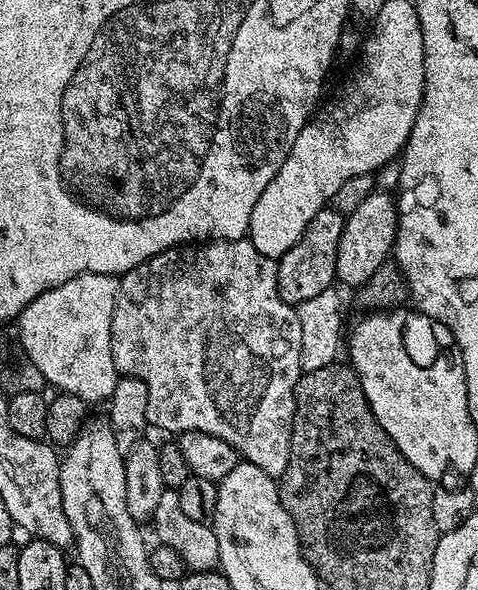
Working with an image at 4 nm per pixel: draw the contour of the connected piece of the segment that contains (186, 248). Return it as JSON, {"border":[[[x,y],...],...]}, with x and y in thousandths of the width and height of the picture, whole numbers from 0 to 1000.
{"border":[[[523,403],[467,407],[464,410],[429,410],[423,414],[385,414],[364,417],[262,461],[249,471],[249,493],[241,503],[236,542],[232,544],[232,588],[236,590],[236,617],[251,636],[268,641],[293,641],[312,658],[310,717],[333,729],[351,729],[351,737],[366,739],[385,729],[437,732],[437,739],[454,739],[479,749],[515,781],[544,790],[556,803],[582,814],[596,800],[609,771],[609,727],[617,703],[617,654],[626,647],[632,629],[632,569],[630,544],[623,542],[619,520],[588,508],[579,488],[577,439],[546,434],[538,420],[529,420]]]}

